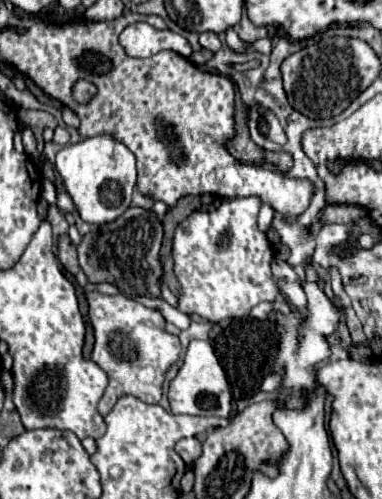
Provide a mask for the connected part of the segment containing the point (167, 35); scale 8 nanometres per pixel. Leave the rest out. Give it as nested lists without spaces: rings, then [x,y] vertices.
[[[145,22],[129,25],[121,33],[119,43],[123,45],[125,53],[133,58],[148,58],[163,49],[171,49],[183,57],[191,57],[191,45],[185,37],[169,29],[159,31]]]

